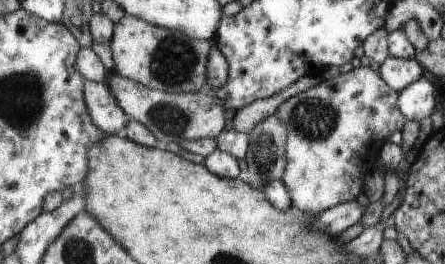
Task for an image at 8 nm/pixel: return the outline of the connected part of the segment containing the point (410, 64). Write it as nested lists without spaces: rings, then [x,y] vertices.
[[[388,56],[380,64],[379,74],[386,80],[388,87],[400,92],[424,75],[424,67],[415,59],[398,59]]]

